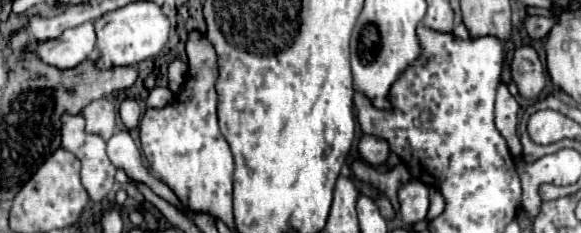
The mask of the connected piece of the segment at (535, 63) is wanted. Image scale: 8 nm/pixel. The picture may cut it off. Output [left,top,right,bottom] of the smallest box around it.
[511,45,545,99]

